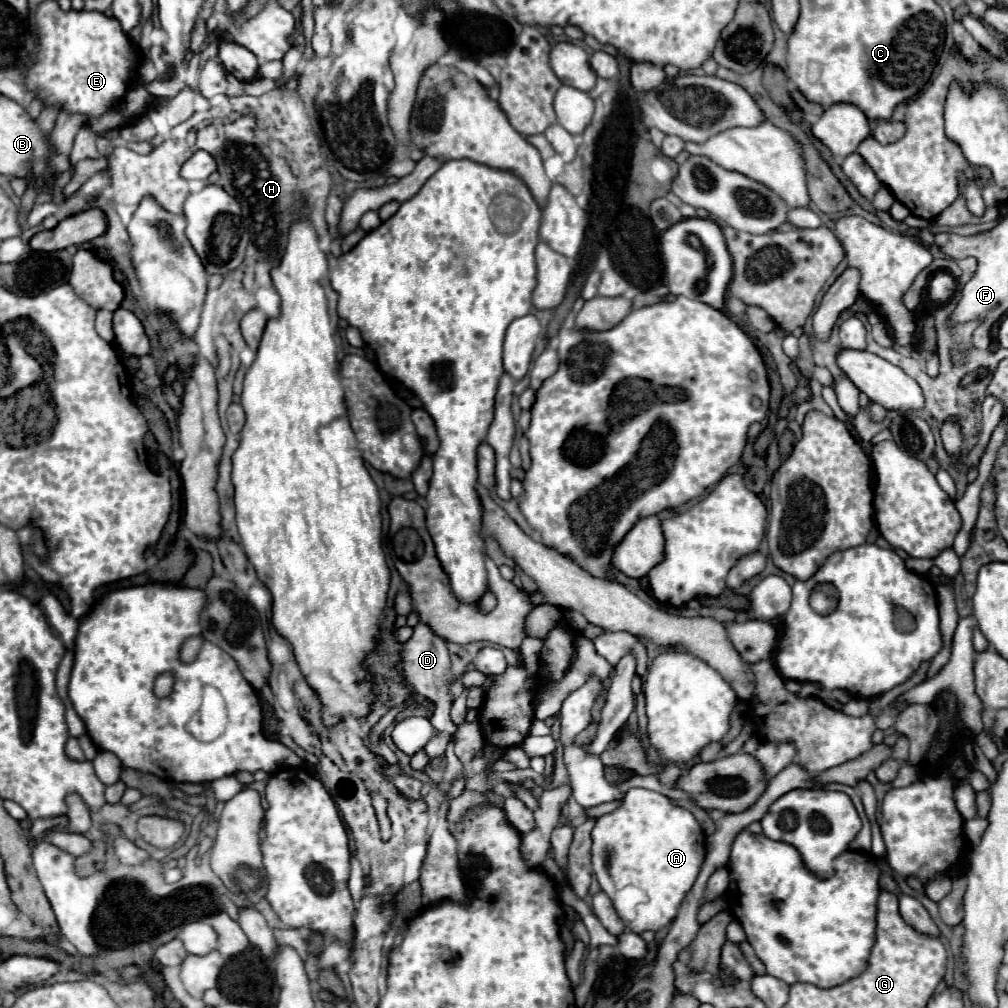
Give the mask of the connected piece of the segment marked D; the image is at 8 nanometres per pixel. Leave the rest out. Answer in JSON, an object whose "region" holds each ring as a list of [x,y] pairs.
{"region":[[[418,624],[414,628],[412,638],[406,644],[402,644],[400,662],[396,664],[396,670],[400,672],[402,682],[408,686],[410,694],[420,694],[420,696],[424,696],[424,698],[428,698],[428,700],[432,700],[436,704],[436,714],[432,718],[432,724],[440,734],[434,736],[426,744],[424,752],[428,754],[430,764],[434,768],[438,768],[442,764],[442,760],[444,760],[444,752],[446,752],[446,746],[450,742],[450,736],[457,730],[457,725],[450,720],[450,708],[452,708],[454,698],[452,698],[452,692],[450,692],[450,686],[452,686],[452,662],[450,662],[450,656],[448,656],[446,640],[432,634],[432,630],[428,626]]]}

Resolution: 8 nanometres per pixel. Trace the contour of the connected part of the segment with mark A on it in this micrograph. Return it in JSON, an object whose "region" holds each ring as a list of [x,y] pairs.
{"region":[[[626,790],[620,806],[614,812],[596,818],[592,830],[592,872],[596,874],[600,888],[610,898],[624,886],[638,886],[648,894],[648,902],[638,906],[636,918],[628,924],[636,934],[644,930],[656,932],[674,920],[704,858],[706,836],[698,820],[668,796],[654,790]]]}

